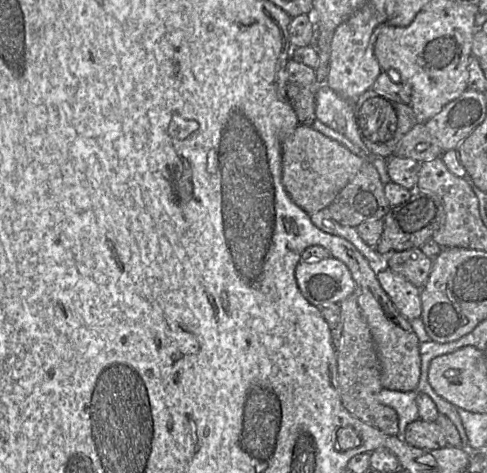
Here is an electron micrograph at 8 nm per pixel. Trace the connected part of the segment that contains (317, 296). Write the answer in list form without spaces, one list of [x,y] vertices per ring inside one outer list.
[[[332,256],[321,260],[301,260],[296,266],[295,278],[302,295],[319,309],[340,304],[355,294],[356,283],[349,268]]]

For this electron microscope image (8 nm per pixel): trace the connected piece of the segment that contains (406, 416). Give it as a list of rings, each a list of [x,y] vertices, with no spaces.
[[[382,388],[378,394],[380,403],[393,408],[398,415],[398,438],[403,438],[409,423],[419,419],[417,391],[395,391]]]

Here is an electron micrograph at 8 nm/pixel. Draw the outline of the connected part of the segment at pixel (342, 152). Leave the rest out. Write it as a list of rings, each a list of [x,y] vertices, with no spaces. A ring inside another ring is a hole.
[[[300,123],[282,143],[282,182],[293,202],[311,215],[328,207],[365,161],[338,141]]]

